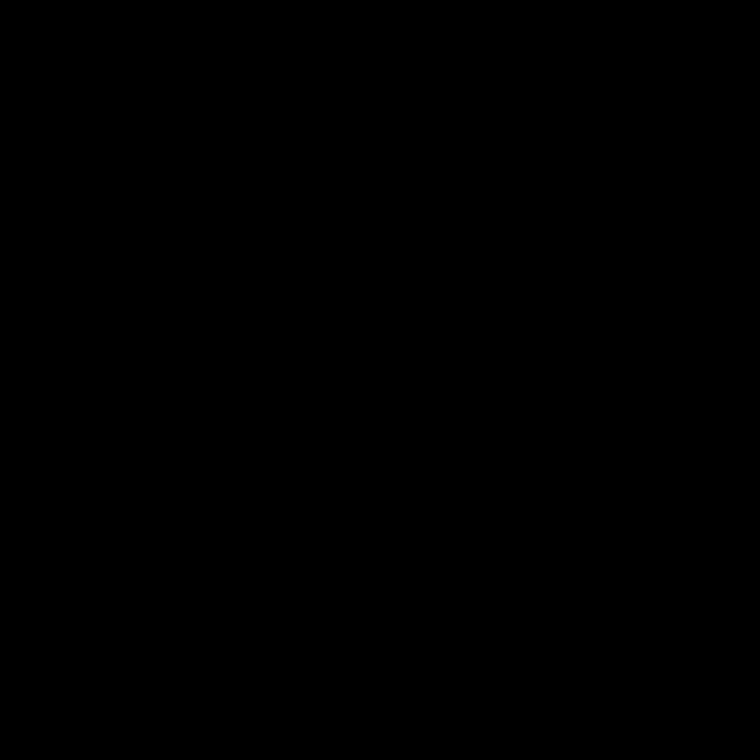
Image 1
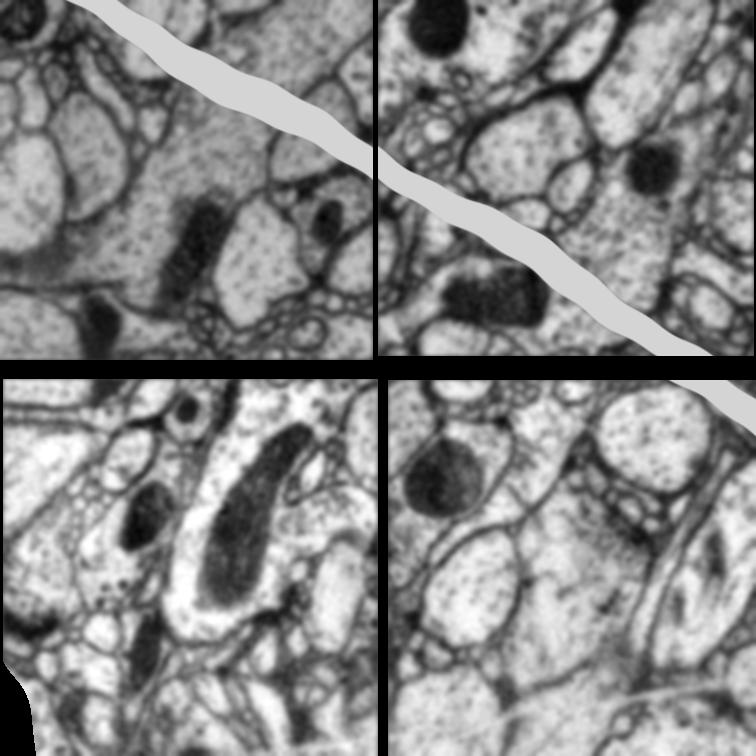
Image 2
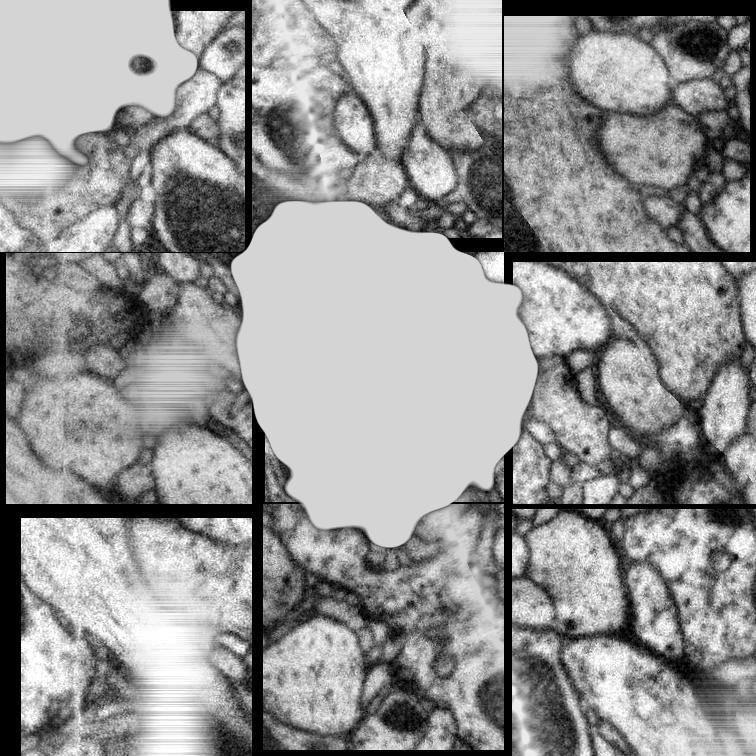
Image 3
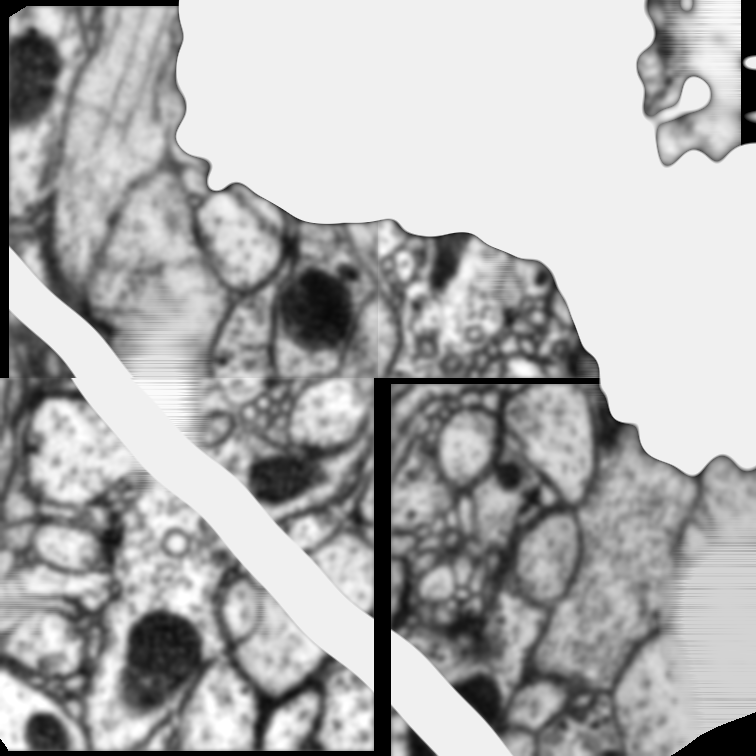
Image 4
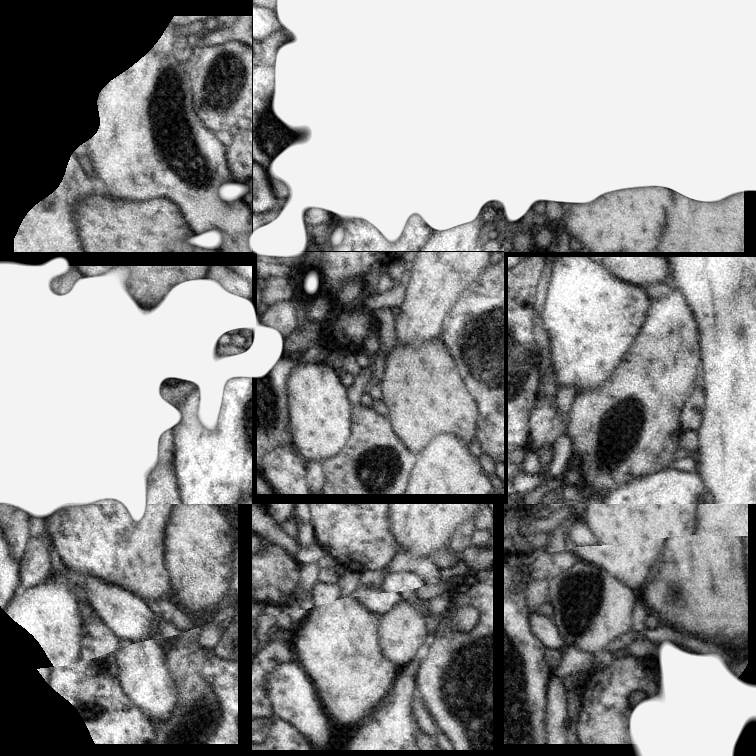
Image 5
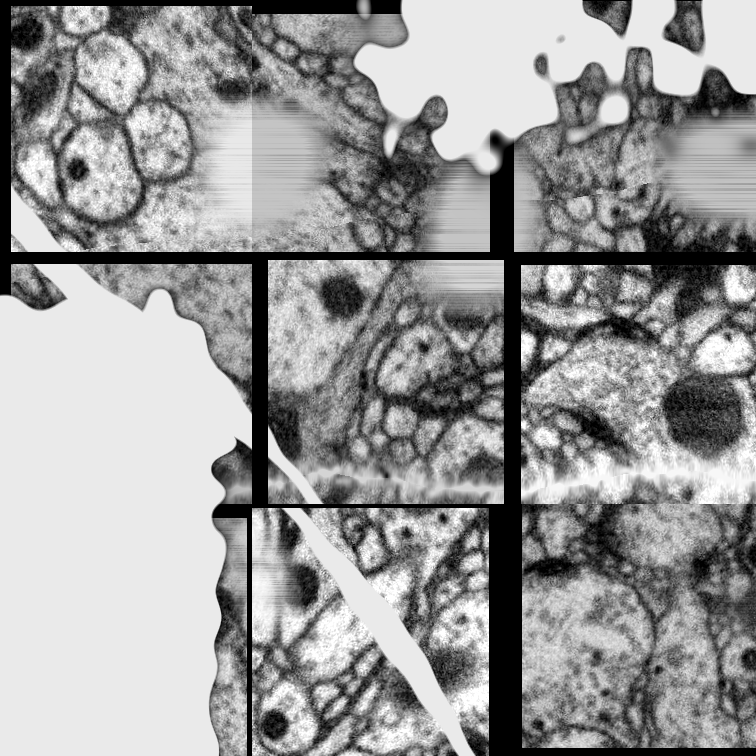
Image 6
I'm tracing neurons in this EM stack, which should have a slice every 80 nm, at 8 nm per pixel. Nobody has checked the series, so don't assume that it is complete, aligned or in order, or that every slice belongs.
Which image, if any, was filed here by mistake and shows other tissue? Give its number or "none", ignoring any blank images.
6

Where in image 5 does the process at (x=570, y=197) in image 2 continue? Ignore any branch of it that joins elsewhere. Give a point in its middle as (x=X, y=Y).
(x=400, y=634)

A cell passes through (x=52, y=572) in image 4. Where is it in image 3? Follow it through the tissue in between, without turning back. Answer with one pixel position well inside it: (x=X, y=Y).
(x=444, y=731)

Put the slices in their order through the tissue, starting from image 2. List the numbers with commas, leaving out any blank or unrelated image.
2, 4, 3, 5

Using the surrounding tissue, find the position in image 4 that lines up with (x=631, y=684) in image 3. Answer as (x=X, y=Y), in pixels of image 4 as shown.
(x=227, y=744)

